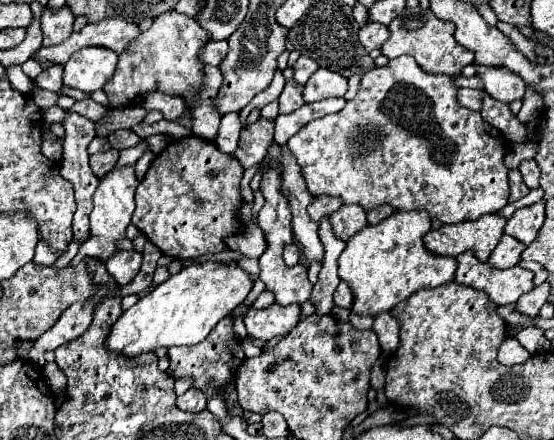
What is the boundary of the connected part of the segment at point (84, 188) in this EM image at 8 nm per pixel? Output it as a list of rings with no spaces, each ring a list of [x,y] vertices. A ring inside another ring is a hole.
[[[66,110],[66,116],[64,116],[64,122],[62,122],[64,130],[66,130],[66,138],[64,138],[64,162],[60,164],[60,174],[62,178],[70,180],[74,184],[74,194],[76,194],[76,204],[78,204],[78,210],[74,214],[74,222],[72,222],[72,232],[74,232],[74,240],[76,242],[84,242],[88,238],[88,216],[94,208],[94,202],[92,202],[92,196],[94,196],[94,190],[98,186],[98,178],[92,174],[90,170],[90,164],[88,164],[88,154],[86,154],[86,146],[92,142],[86,138],[86,134],[94,134],[96,138],[96,130],[94,130],[94,122],[90,122],[88,118],[82,118],[80,114],[70,114],[70,110]]]

